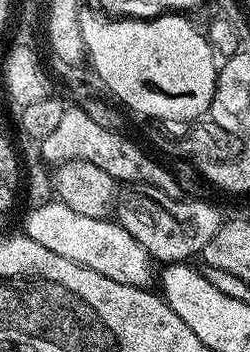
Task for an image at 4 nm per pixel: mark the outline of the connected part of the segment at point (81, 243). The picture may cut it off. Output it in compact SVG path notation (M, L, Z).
M57 200L50 201L43 207L31 209L27 214L25 237L36 240L40 248L48 248L48 252L56 252L56 256L64 256L64 260L72 260L84 268L92 268L92 272L100 272L100 276L108 276L108 280L116 280L116 284L128 284L141 290L155 285L156 263L154 259L144 248L144 244L140 244L140 240L136 240L136 236L132 236L132 232L125 230L117 220L110 219L109 222L109 217L106 216L100 218L80 216L80 212L72 212L68 204Z

